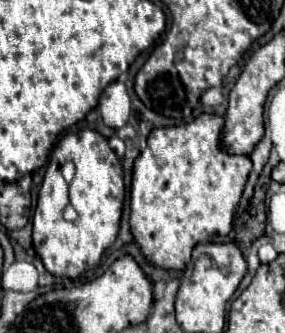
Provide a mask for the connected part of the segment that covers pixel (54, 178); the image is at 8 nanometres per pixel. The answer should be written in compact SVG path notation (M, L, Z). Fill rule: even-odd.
M82 129L78 133L66 133L54 147L46 175L38 193L38 205L34 211L34 247L44 267L52 275L78 277L88 267L94 267L102 253L116 241L120 229L120 217L124 207L124 171L118 155L108 145L108 139L94 129ZM66 161L76 163L76 175L69 185L62 179L60 165ZM90 181L90 183L88 183ZM64 187L66 201L76 209L80 217L76 225L64 221Z

